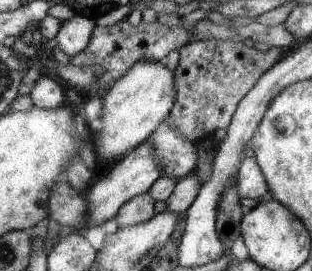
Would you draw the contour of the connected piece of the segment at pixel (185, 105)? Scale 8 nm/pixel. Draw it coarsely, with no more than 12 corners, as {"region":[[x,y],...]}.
{"region":[[243,42],[188,43],[166,121],[197,145],[227,130],[277,61]]}

